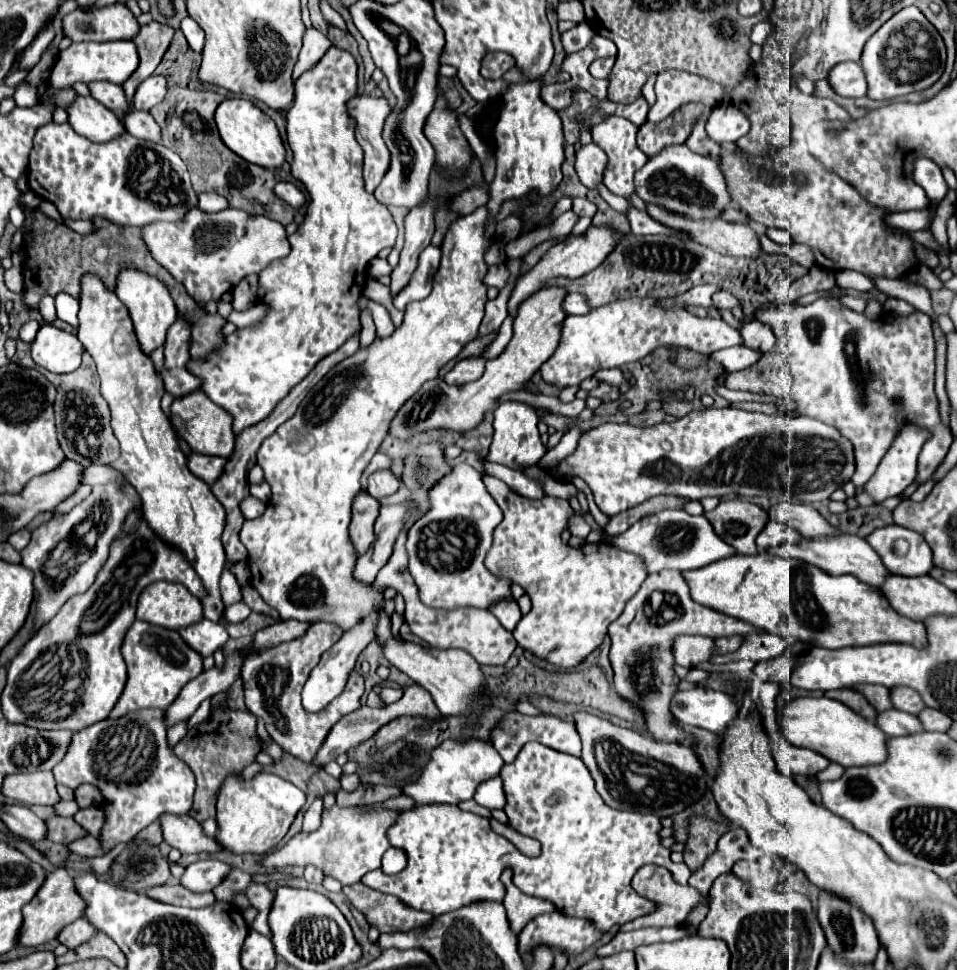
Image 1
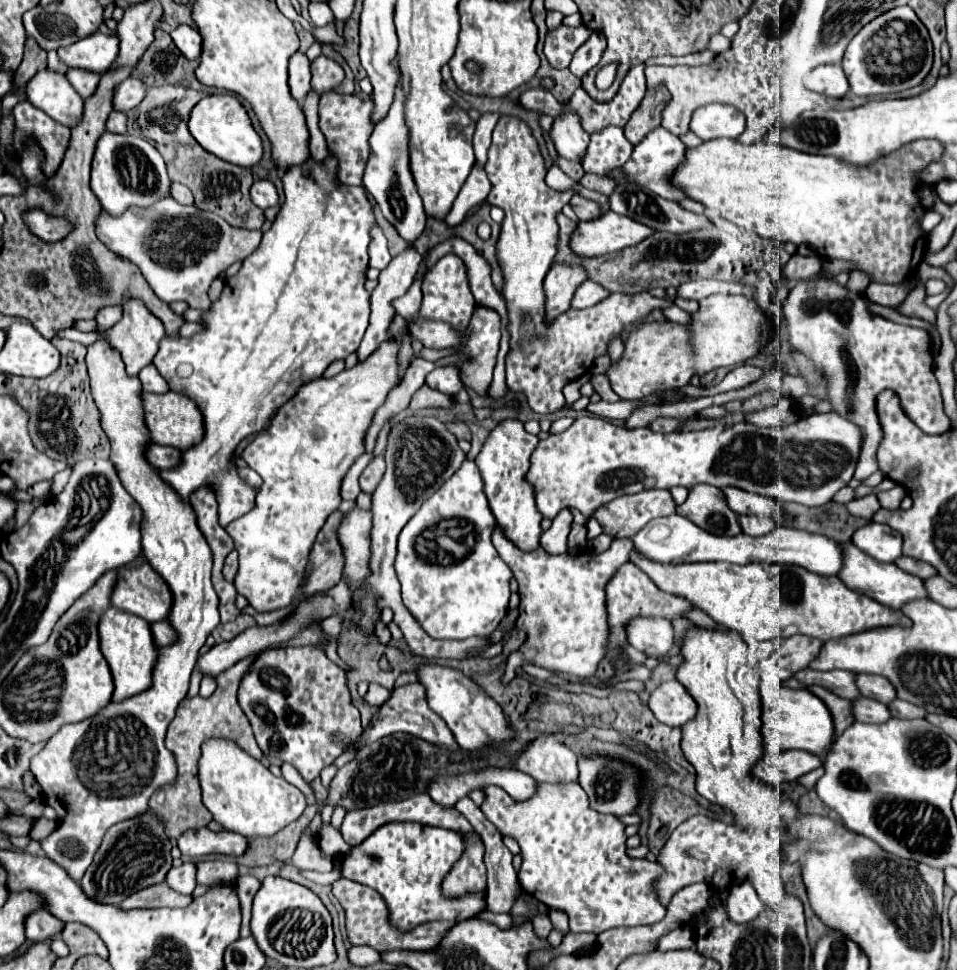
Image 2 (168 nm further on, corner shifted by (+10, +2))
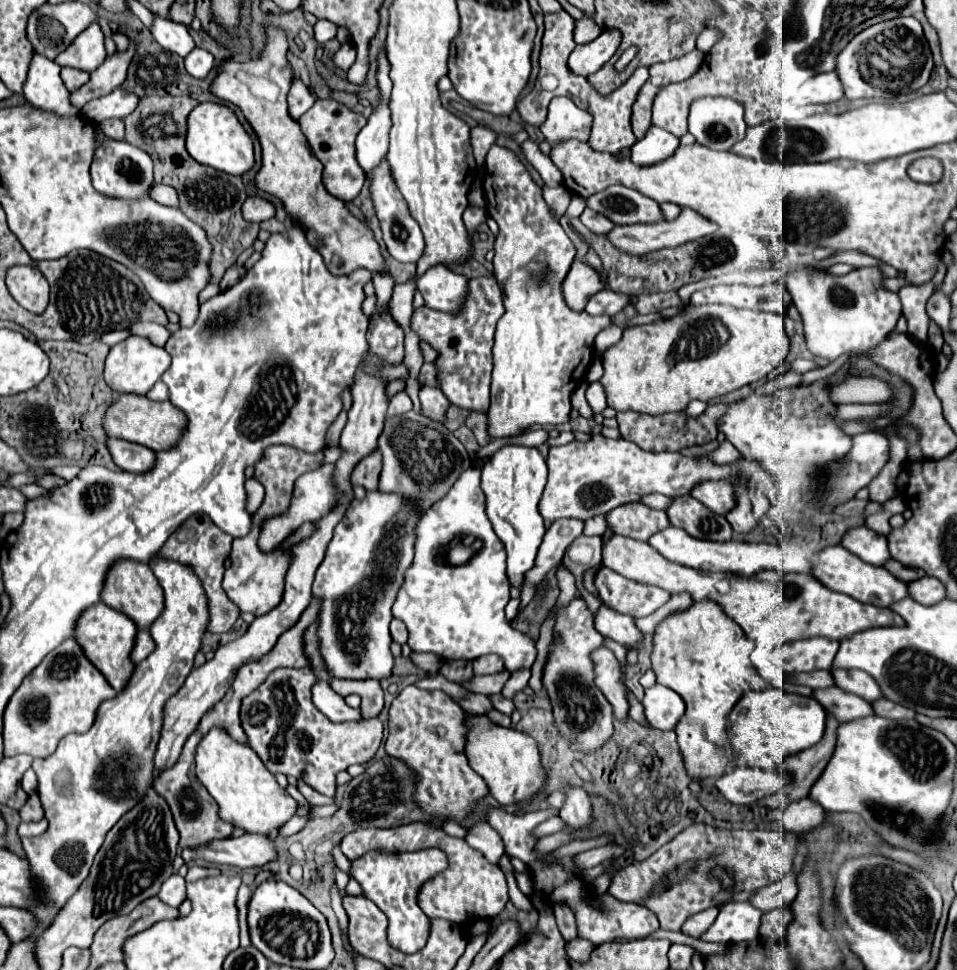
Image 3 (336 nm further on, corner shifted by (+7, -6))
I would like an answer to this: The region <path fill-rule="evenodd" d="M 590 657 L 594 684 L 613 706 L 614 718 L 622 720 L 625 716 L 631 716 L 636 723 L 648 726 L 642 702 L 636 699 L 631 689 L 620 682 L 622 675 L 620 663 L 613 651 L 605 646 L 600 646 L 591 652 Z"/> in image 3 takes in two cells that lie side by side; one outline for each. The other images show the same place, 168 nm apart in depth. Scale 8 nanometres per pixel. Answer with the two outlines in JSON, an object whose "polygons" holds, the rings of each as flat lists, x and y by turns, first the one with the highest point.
{"polygons":[[[600,646,591,652,594,684,601,690,609,704,614,708,614,718,628,716,629,702,625,698,624,684,620,682,621,668,619,660,611,649]],[[624,686,624,691,625,698,627,699,627,702,629,702,628,716,631,716,636,723,648,726,649,724,644,717,644,708,642,702,636,699,635,694,633,694,631,689,628,689,628,687]]]}

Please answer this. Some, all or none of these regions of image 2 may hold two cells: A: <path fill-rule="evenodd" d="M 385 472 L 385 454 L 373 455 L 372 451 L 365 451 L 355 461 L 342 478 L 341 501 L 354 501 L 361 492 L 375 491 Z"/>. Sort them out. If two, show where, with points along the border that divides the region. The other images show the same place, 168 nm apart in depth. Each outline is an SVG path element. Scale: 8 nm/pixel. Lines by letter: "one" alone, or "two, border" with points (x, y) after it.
A: two, border (375, 456), (359, 475), (358, 485), (361, 491)

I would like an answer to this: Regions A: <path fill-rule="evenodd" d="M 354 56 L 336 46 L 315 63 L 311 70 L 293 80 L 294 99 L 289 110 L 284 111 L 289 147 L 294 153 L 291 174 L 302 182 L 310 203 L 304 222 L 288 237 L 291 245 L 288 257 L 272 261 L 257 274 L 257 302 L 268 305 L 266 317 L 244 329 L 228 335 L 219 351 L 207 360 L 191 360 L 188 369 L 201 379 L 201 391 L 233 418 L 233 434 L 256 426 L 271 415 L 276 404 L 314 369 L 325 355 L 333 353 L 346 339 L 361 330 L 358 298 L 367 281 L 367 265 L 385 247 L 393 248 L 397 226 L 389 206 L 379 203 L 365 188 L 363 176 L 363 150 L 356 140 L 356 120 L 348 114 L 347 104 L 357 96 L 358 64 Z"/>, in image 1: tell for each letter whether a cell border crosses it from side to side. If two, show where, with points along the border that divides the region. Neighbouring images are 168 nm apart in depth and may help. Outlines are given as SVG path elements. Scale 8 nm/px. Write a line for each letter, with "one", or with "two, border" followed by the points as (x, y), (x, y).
A: one

